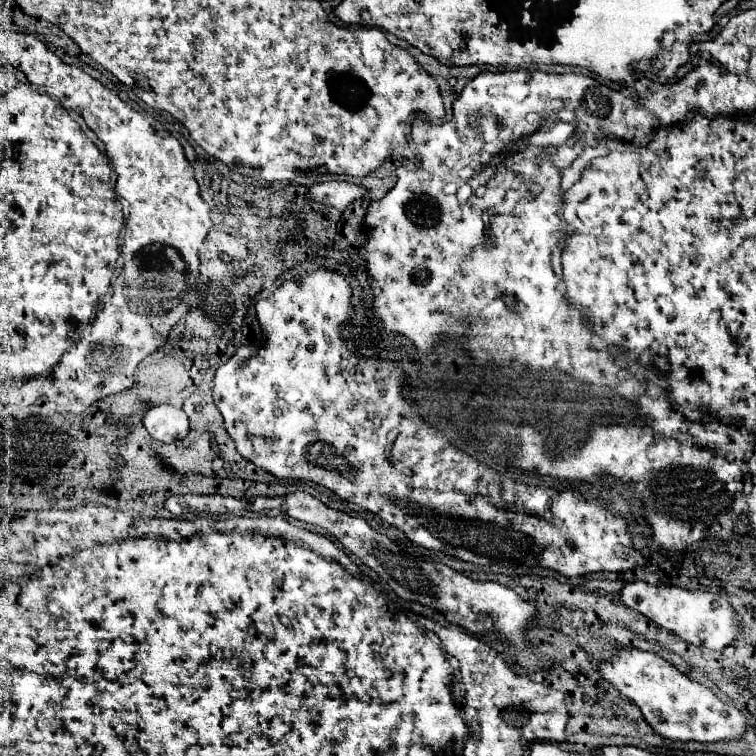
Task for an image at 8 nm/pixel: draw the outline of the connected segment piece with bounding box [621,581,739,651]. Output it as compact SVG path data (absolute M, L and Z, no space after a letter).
M633 581L621 589L621 601L631 611L645 615L647 619L655 621L659 627L679 635L687 643L703 645L713 651L721 651L723 647L731 645L739 629L739 621L731 605L723 597L715 593L707 593L707 591L685 591L679 587L655 587L643 581Z

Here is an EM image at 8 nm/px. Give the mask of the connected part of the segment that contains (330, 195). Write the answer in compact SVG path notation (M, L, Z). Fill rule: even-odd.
M327 181L327 183L317 183L311 185L307 191L307 197L315 203L323 203L323 205L331 205L339 211L343 211L349 203L353 203L355 199L361 199L365 195L365 189L353 183L345 183L345 181Z

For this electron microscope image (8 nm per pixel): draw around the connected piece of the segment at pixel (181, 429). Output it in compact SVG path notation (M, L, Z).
M173 405L151 407L143 417L143 425L149 431L149 435L161 443L179 441L189 433L187 415Z

